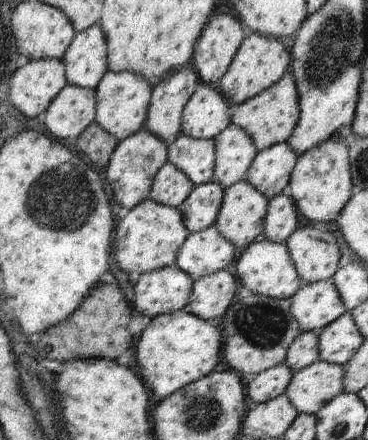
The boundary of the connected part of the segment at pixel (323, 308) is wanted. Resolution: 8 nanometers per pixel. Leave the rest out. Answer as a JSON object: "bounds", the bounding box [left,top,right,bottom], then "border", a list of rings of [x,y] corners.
{"bounds":[290,278,346,332],"border":[[[333,278],[305,284],[290,300],[291,315],[303,332],[318,332],[346,312]]]}

